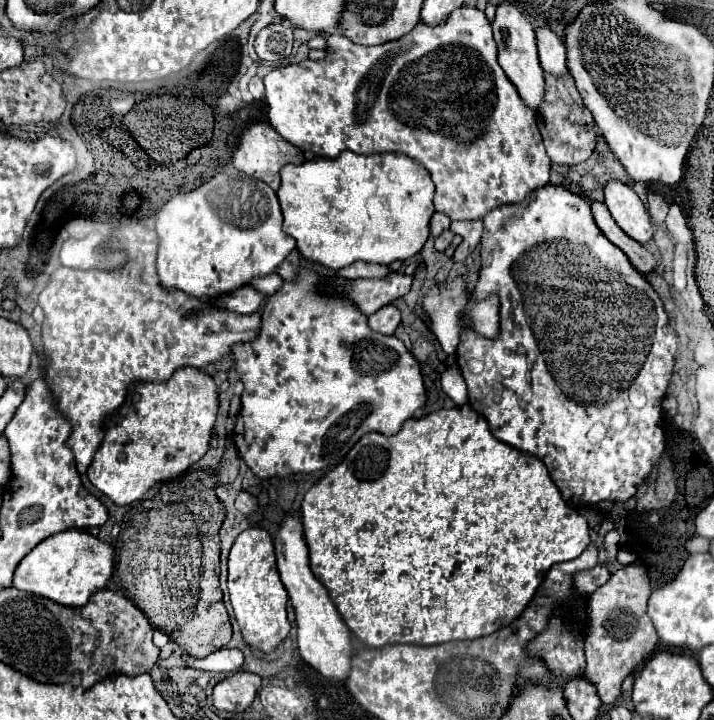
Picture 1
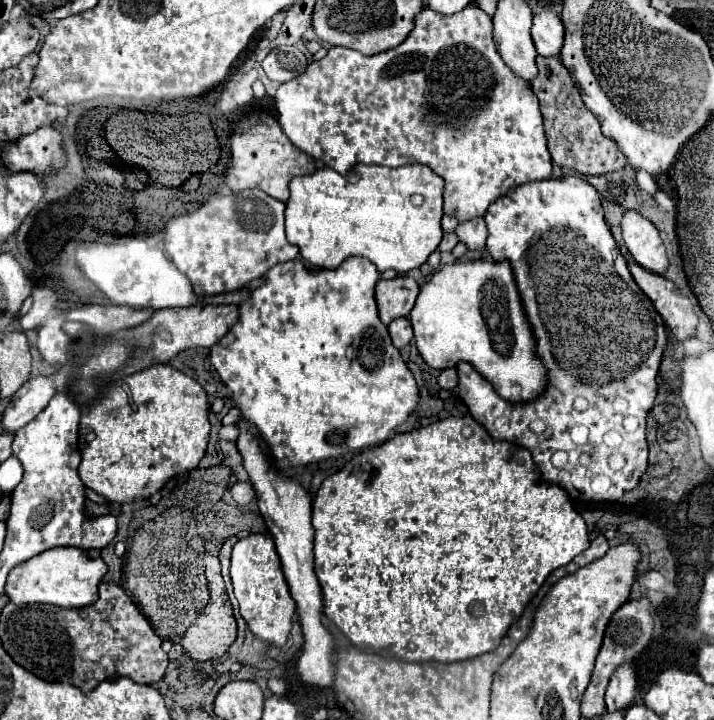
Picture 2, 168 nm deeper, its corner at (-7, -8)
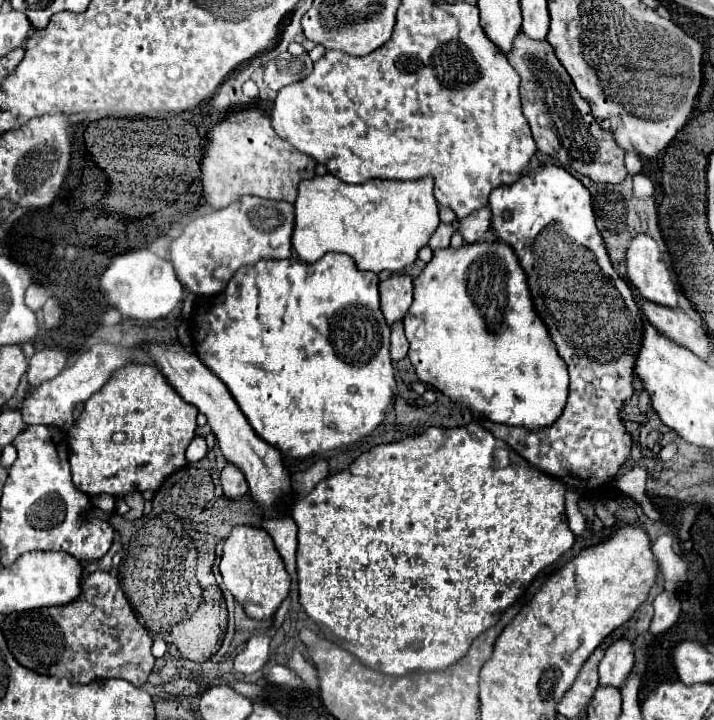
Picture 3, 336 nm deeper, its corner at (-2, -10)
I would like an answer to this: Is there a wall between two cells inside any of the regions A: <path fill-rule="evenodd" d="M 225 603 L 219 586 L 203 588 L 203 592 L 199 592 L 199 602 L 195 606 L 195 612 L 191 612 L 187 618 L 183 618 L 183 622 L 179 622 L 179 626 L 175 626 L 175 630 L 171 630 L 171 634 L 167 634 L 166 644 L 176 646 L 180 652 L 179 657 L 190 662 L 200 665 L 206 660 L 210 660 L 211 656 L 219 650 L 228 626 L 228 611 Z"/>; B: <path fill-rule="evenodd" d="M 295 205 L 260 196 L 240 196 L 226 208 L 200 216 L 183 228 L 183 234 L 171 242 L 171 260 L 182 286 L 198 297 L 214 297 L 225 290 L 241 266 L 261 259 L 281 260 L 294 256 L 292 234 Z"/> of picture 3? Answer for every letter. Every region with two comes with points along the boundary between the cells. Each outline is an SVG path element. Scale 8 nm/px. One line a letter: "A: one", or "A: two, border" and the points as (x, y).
A: one
B: one

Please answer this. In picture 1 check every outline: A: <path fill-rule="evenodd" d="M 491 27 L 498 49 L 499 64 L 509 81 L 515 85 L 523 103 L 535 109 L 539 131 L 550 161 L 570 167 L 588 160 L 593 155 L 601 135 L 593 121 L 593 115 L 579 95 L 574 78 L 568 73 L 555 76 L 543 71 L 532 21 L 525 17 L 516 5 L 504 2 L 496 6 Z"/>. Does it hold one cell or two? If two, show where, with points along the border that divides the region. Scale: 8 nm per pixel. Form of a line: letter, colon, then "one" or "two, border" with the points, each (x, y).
A: two, border (544, 72), (542, 74), (544, 80), (543, 98), (536, 111)

